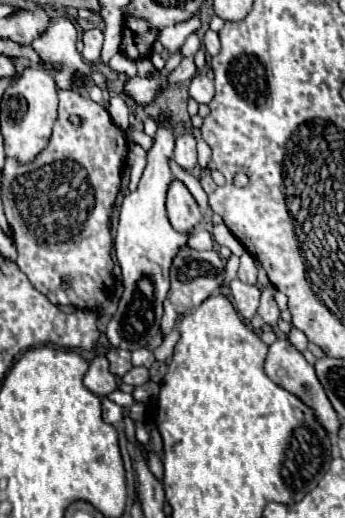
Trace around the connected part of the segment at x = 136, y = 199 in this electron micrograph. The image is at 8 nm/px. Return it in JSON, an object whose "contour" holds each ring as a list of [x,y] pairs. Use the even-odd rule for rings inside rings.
{"contour":[[[162,112],[158,116],[158,130],[154,134],[154,144],[148,150],[148,162],[138,182],[138,188],[136,192],[124,196],[124,202],[120,206],[120,220],[114,238],[116,258],[124,278],[124,294],[120,298],[116,316],[112,316],[108,324],[106,336],[112,346],[130,352],[146,346],[148,340],[158,334],[164,308],[162,302],[166,300],[166,294],[170,290],[170,266],[176,252],[180,252],[180,248],[188,240],[188,236],[172,228],[166,214],[166,192],[174,180],[172,170],[168,166],[172,156],[174,156],[172,120],[168,112]]]}

